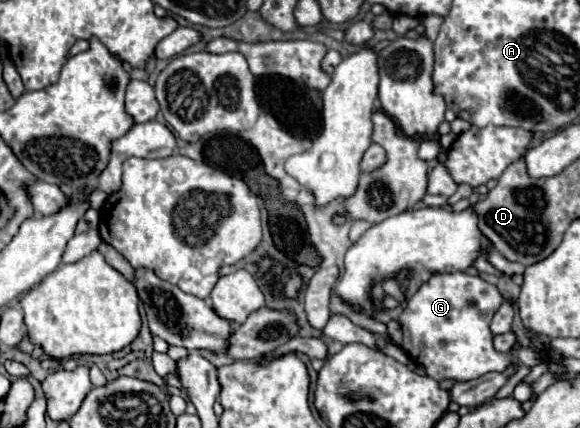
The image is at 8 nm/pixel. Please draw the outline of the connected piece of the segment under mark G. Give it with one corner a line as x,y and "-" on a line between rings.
460,271
436,273
416,291
398,317
404,335
402,345
424,367
426,375
436,381
470,381
488,371
504,371
512,357
492,347
492,333
488,331
488,323
500,305
500,291
484,279

